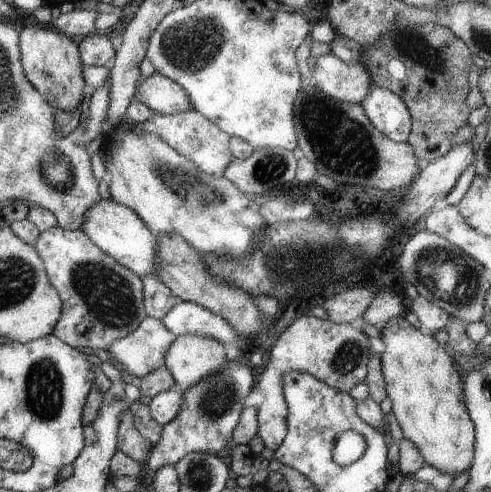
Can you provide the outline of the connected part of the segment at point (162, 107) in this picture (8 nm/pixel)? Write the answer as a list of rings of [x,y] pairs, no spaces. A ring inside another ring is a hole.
[[[155,72],[150,76],[142,77],[137,90],[137,99],[155,113],[175,115],[194,109],[185,90],[163,74]]]

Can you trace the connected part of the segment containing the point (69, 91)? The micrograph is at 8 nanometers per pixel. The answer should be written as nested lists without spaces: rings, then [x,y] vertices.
[[[19,23],[21,62],[24,64],[28,79],[56,110],[69,111],[82,104],[81,54],[78,54],[76,42],[51,25],[24,25]]]

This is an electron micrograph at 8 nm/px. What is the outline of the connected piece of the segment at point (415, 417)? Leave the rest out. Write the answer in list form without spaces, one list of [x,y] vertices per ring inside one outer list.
[[[404,315],[382,329],[386,346],[379,355],[386,392],[403,436],[411,440],[428,465],[456,476],[468,471],[475,451],[475,426],[464,400],[462,372],[455,359],[432,334],[408,326]]]

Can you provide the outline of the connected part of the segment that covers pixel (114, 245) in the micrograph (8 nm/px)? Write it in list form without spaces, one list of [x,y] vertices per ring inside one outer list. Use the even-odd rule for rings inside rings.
[[[100,199],[85,214],[81,229],[86,236],[112,258],[133,270],[140,278],[144,275],[155,275],[157,269],[157,235],[145,225],[145,221],[130,207],[114,199]]]

